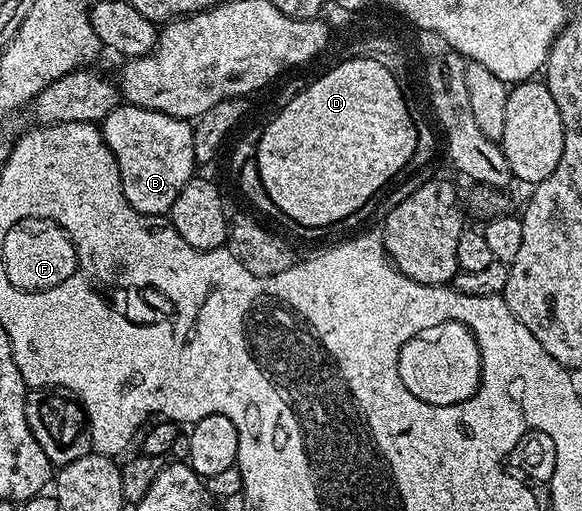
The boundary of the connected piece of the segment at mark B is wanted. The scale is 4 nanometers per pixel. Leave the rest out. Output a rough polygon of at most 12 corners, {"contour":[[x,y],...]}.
{"contour":[[121,103],[102,122],[134,211],[167,214],[194,125]]}

